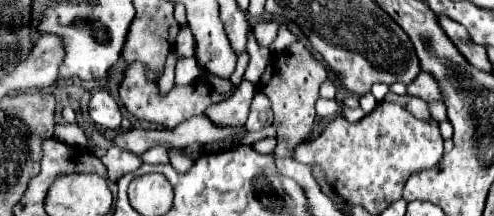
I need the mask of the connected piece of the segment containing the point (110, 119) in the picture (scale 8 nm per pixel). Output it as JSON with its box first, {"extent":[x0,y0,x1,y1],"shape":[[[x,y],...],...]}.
{"extent":[89,90,121,130],"shape":[[[99,90],[91,96],[89,116],[95,124],[99,124],[103,128],[115,130],[121,124],[121,110],[119,110],[117,102],[111,98],[111,94],[107,90]]]}

